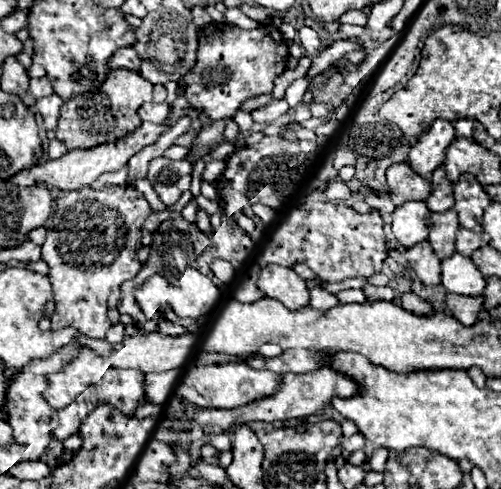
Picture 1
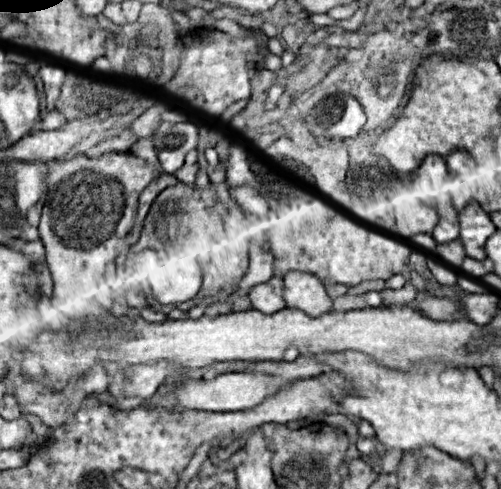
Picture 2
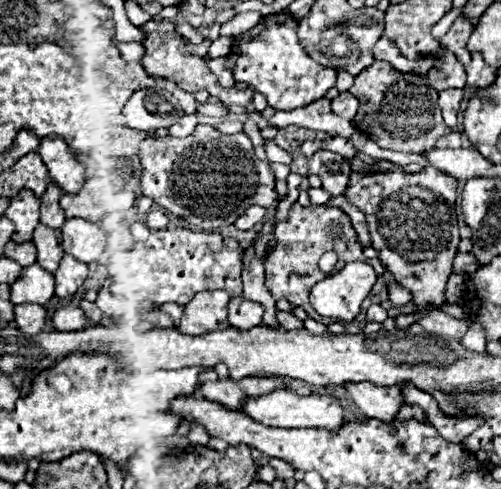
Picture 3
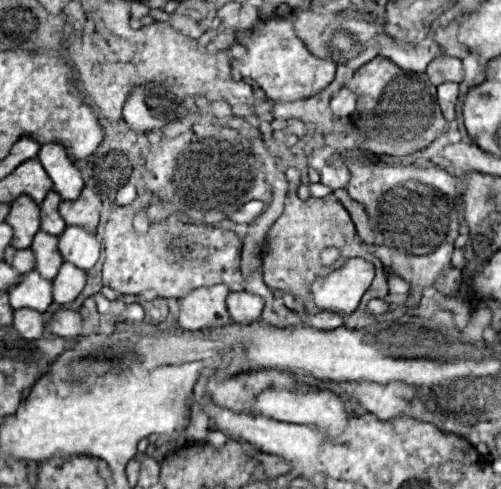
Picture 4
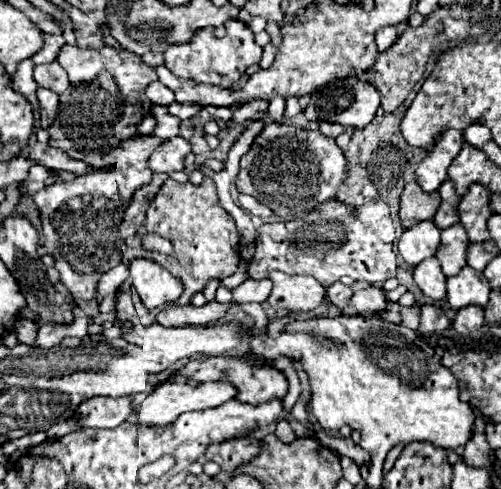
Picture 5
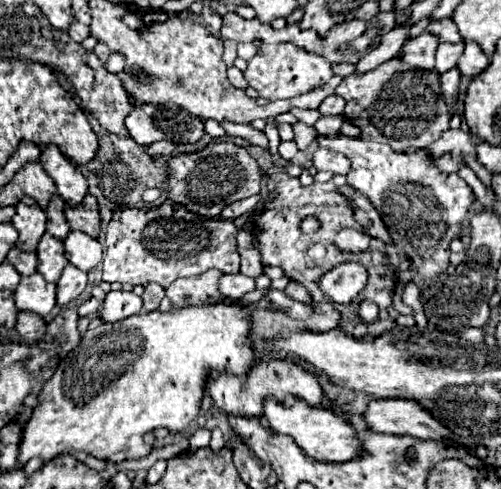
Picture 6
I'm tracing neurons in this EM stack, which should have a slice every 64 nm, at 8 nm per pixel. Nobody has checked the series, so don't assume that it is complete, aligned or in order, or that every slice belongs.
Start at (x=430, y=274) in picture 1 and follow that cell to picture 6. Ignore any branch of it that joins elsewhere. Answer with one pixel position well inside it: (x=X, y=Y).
(x=71, y=283)

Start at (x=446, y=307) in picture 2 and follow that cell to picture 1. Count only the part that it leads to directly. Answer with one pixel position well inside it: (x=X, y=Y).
(x=413, y=304)

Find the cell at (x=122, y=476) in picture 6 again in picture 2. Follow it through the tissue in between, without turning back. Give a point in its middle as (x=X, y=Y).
(x=453, y=409)

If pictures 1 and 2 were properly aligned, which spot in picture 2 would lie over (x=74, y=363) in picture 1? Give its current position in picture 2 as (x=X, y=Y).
(x=81, y=336)

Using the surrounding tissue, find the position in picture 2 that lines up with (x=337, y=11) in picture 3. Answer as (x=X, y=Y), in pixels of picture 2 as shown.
(x=146, y=30)

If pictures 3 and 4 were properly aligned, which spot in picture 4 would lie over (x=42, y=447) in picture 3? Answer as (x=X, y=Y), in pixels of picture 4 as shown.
(x=43, y=452)

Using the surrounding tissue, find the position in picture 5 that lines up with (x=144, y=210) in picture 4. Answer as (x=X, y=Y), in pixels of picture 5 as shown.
(x=352, y=208)

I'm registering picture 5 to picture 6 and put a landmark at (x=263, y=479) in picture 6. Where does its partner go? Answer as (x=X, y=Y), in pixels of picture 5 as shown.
(x=225, y=461)

